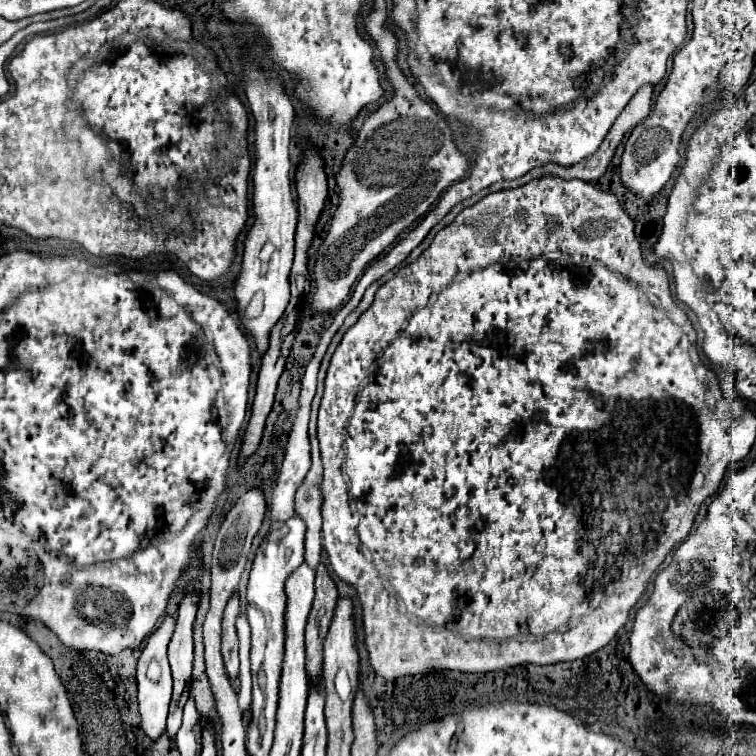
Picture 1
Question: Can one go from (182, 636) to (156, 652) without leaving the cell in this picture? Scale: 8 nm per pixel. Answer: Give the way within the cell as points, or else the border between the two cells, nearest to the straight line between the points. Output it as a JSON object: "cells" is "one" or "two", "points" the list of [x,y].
{"cells":"two","points":[[165,732],[171,696],[173,693],[173,679],[171,678],[171,667],[167,658],[167,648],[172,633],[175,629],[175,616]]}

